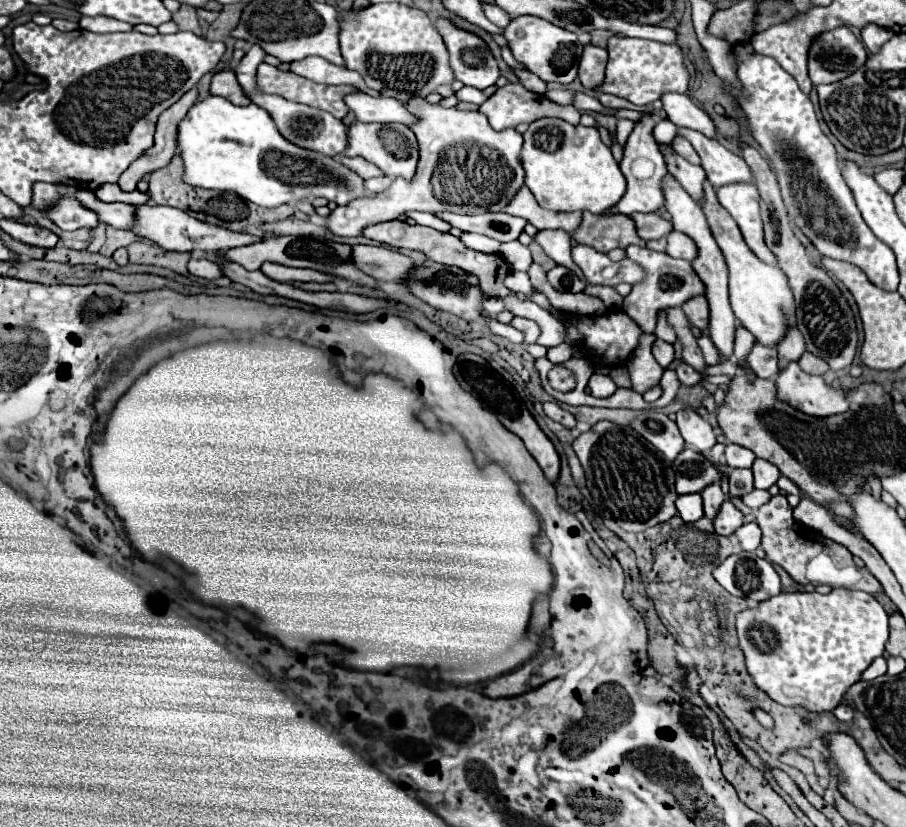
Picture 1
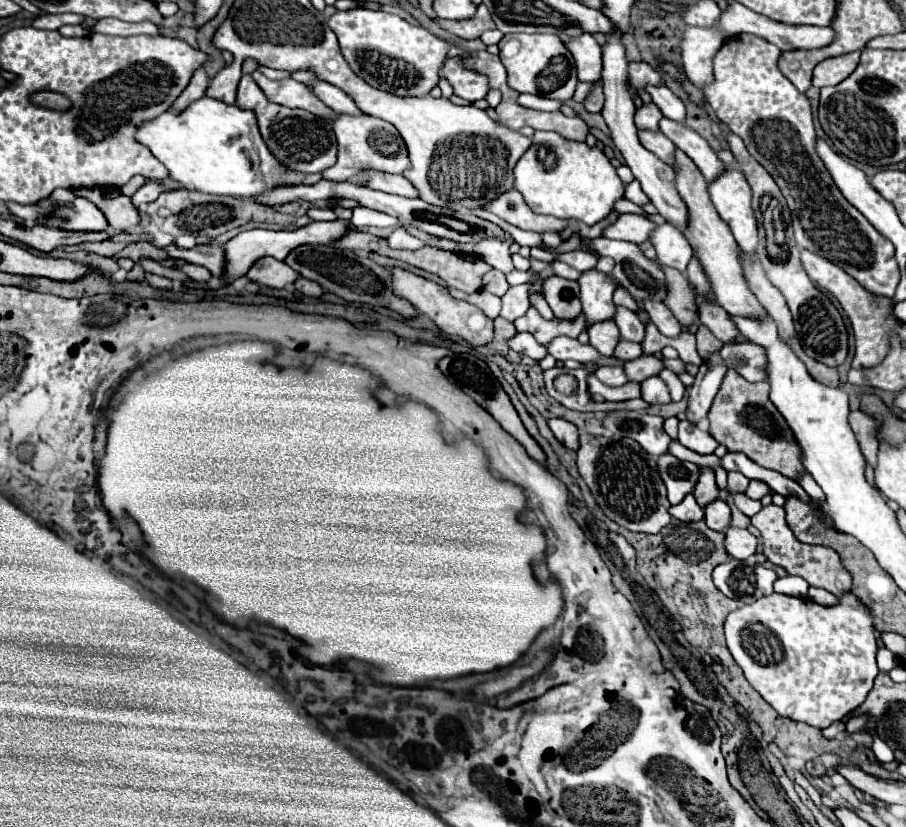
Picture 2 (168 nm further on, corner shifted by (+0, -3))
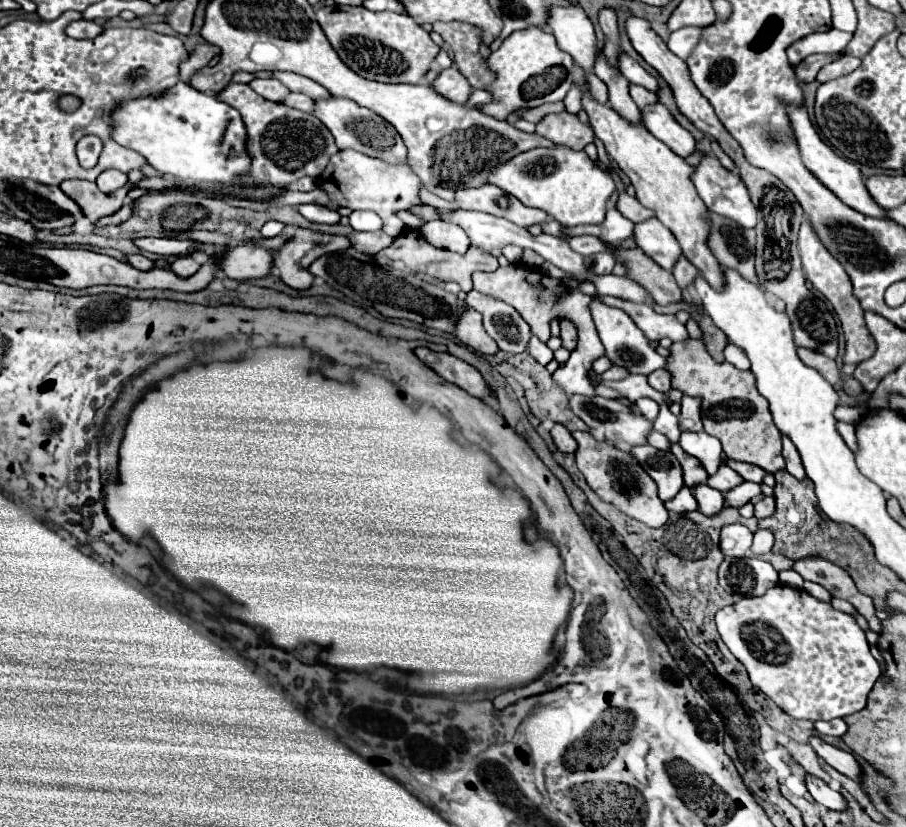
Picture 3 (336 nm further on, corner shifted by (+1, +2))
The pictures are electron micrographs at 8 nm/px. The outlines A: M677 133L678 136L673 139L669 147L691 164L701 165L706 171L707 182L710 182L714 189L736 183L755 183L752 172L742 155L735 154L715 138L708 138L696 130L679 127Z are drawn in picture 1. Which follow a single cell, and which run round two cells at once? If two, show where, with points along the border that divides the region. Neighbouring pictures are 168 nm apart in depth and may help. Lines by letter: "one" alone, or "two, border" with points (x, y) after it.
A: two, border (678, 136), (683, 136), (689, 142), (700, 158), (701, 164)

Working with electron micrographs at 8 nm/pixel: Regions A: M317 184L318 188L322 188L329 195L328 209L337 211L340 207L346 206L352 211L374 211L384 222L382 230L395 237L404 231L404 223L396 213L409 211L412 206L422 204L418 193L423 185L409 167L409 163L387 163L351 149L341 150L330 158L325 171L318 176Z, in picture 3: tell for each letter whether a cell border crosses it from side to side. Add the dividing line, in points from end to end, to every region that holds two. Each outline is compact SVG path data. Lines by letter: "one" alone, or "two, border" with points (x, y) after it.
A: one

